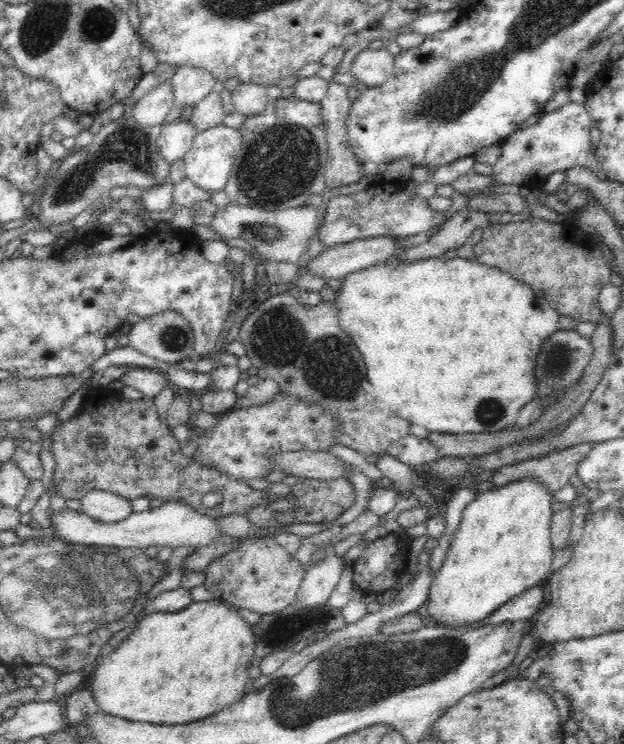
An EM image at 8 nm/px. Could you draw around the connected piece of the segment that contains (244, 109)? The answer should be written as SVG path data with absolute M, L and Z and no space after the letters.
M240 83L231 92L235 112L245 117L262 114L268 101L267 87L254 83Z

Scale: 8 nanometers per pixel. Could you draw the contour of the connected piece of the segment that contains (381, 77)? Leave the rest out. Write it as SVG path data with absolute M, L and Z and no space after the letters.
M388 49L361 50L351 63L350 74L368 87L377 87L393 74L395 56Z

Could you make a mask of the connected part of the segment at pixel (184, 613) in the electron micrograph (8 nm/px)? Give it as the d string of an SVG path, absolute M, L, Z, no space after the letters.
M219 599L192 601L178 612L150 610L126 640L93 665L90 692L105 714L150 724L184 725L239 702L251 683L248 670L254 662L255 636L236 607Z

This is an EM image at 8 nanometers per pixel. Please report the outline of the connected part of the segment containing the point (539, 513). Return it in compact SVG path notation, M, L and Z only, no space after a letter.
M522 476L522 478L516 480L516 482L506 482L506 484L502 484L502 486L494 487L482 494L477 494L476 498L472 500L472 503L466 505L466 508L462 510L462 518L460 518L456 536L448 549L443 565L433 576L429 597L425 603L428 614L430 614L433 620L443 624L443 626L456 626L456 628L458 626L472 624L472 622L478 622L478 620L490 616L490 614L497 608L500 608L502 604L508 602L508 600L512 600L515 596L522 594L525 590L536 585L544 584L547 577L550 575L550 564L552 564L552 554L554 554L551 543L551 518L554 514L552 511L553 502L553 496L550 495L550 492L548 492L548 489L543 485L543 482L537 478L532 478L531 476Z

